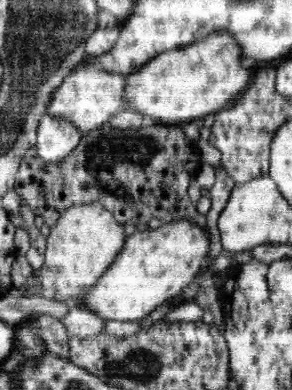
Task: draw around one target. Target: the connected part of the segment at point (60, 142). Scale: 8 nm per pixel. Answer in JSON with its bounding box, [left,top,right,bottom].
[34,114,82,163]

